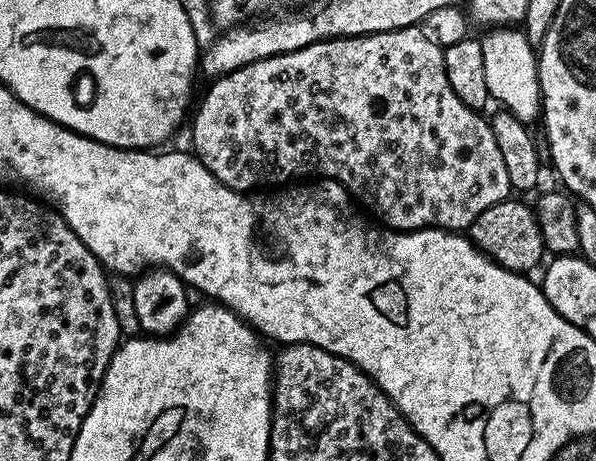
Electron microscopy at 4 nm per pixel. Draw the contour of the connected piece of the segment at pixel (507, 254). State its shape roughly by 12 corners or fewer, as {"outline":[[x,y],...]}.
{"outline":[[507,199],[480,211],[468,236],[513,273],[547,256],[533,208]]}

